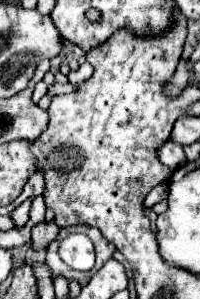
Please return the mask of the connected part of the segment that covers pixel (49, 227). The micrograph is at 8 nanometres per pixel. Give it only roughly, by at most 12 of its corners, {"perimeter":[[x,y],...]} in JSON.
{"perimeter":[[54,222],[32,228],[32,248],[42,250],[58,236]]}

